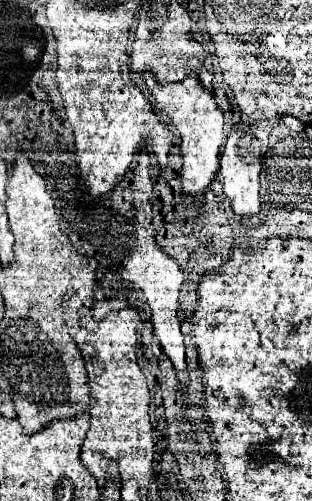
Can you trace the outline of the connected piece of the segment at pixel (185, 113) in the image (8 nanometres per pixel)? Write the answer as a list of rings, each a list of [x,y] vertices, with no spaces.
[[[148,76],[148,82],[150,84],[150,96],[152,96],[152,102],[154,102],[154,108],[158,108],[162,114],[168,114],[168,120],[170,120],[170,126],[176,128],[180,132],[180,138],[182,138],[182,144],[180,144],[180,150],[182,150],[182,158],[184,158],[184,166],[182,166],[182,174],[180,174],[180,180],[182,180],[182,190],[186,194],[194,194],[194,188],[208,188],[218,172],[218,154],[220,154],[220,148],[226,140],[226,134],[224,134],[224,112],[220,110],[218,102],[214,96],[210,96],[210,90],[204,88],[204,84],[196,78],[196,76],[190,76],[186,80],[178,80],[178,82],[164,82],[164,84],[158,84],[158,80],[150,80]]]

